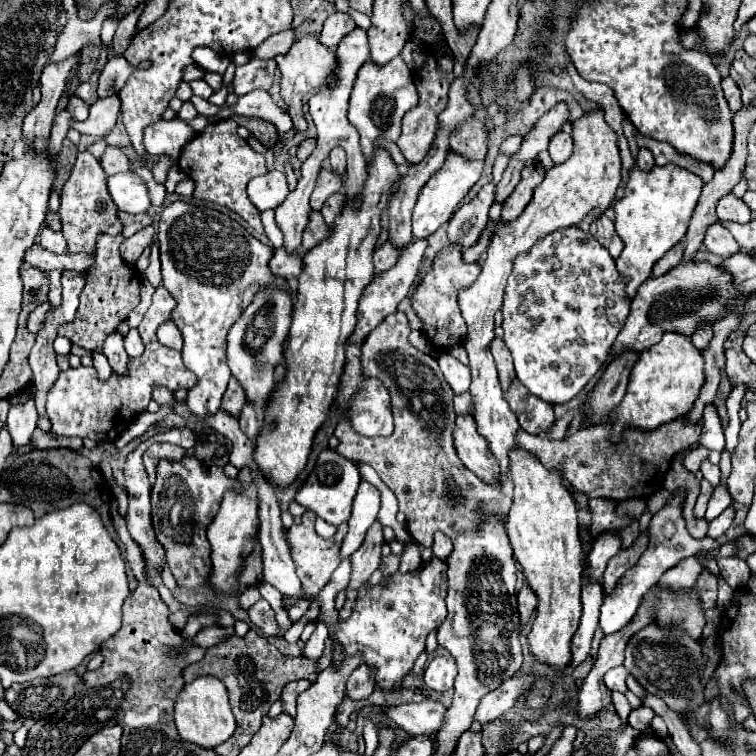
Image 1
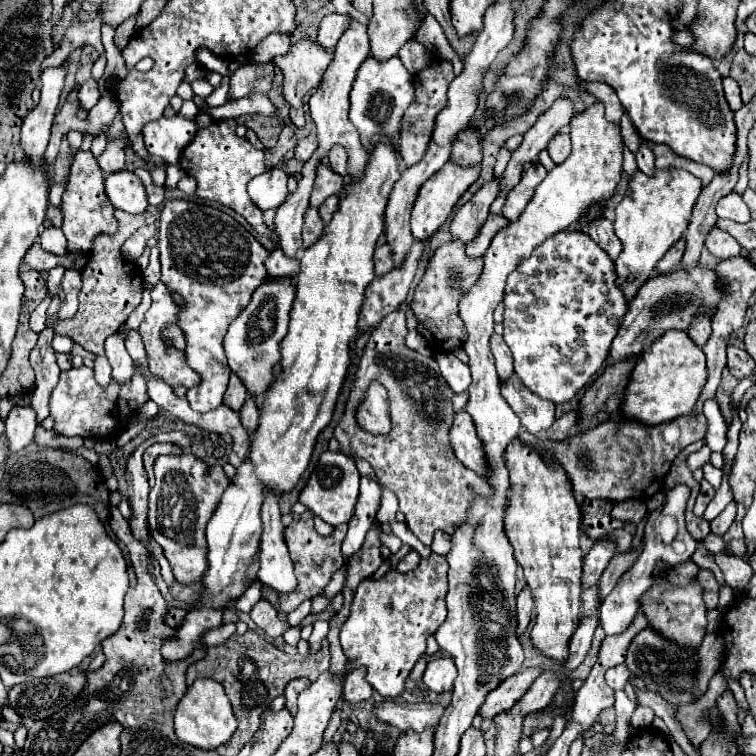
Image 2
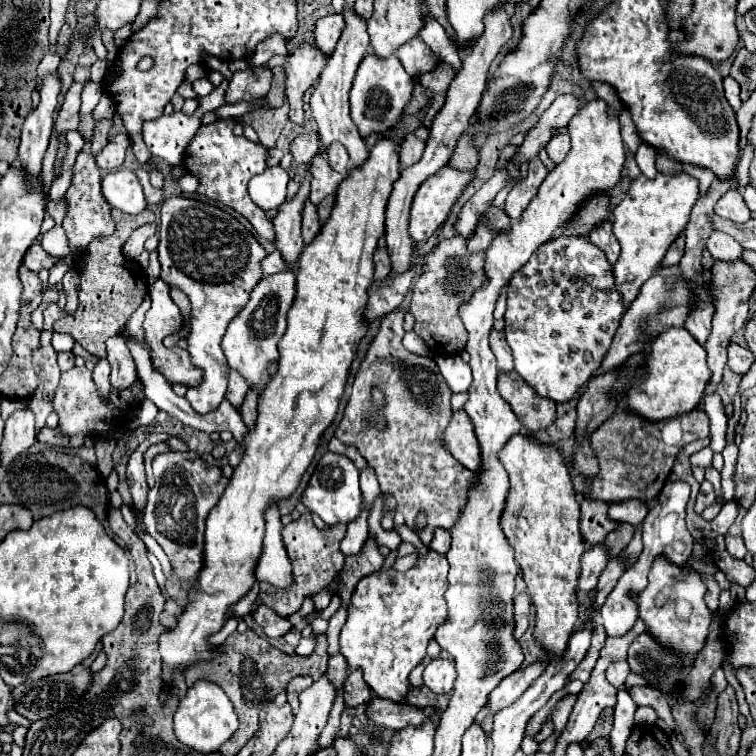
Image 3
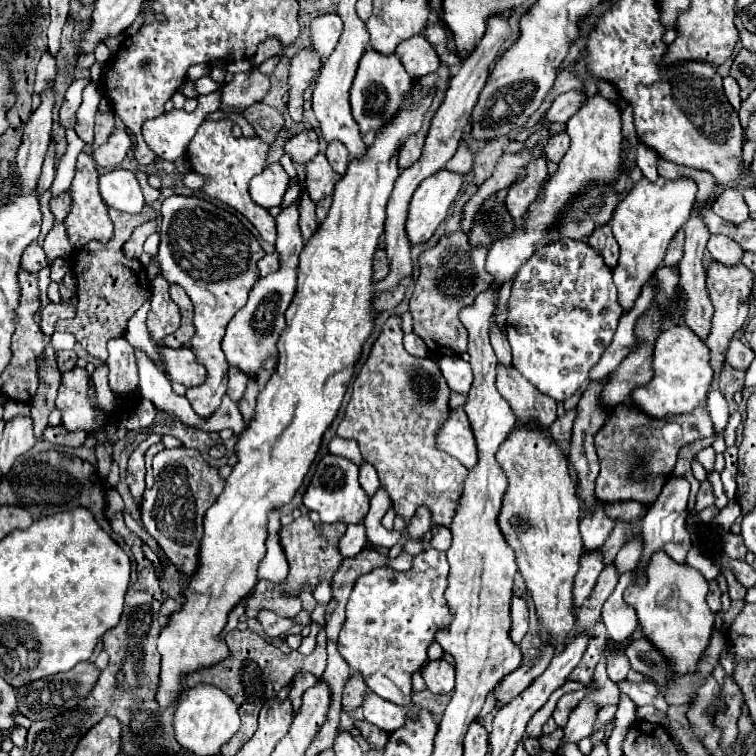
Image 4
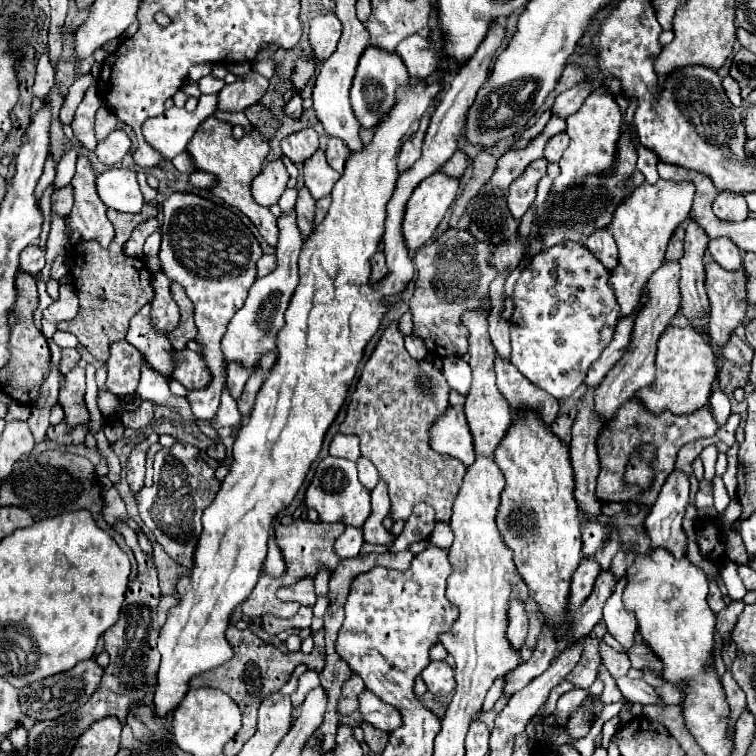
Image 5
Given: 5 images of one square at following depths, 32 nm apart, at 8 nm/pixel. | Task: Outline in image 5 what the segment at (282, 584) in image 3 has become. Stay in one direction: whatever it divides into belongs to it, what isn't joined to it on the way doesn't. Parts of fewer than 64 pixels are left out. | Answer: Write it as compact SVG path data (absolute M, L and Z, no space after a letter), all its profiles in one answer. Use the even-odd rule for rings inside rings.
M270 536L270 544L268 544L268 556L266 556L266 562L264 562L264 568L262 568L262 574L268 574L268 576L276 576L280 578L284 572L284 560L278 552L278 546L276 546L276 540L274 536Z

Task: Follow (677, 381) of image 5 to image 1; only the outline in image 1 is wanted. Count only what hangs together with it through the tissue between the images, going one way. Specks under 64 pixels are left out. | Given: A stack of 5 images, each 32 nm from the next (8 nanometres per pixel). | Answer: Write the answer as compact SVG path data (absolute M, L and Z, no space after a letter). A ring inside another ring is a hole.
M666 332L658 344L650 346L646 352L640 352L640 358L630 374L626 396L620 402L620 406L614 410L614 418L616 418L614 420L614 440L618 440L618 436L622 434L622 428L658 428L662 424L676 420L678 416L686 416L692 410L702 384L704 384L704 356L702 356L702 352L684 334Z

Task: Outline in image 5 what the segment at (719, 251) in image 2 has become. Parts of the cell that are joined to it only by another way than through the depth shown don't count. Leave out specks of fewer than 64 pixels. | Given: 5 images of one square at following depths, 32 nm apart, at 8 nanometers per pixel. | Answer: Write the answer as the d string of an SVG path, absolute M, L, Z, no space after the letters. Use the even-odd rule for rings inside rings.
M726 238L710 240L708 242L708 252L710 252L712 260L718 262L726 270L740 270L742 268L742 250Z

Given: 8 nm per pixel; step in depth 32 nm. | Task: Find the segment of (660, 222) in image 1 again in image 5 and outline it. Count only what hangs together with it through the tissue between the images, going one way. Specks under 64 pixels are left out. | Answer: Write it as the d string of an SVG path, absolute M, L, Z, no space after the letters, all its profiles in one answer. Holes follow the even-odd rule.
M658 180L654 186L644 182L614 212L610 232L618 244L618 266L610 270L608 284L614 290L622 318L632 316L638 310L646 280L662 266L666 244L674 230L688 218L692 200L694 186L690 182L670 184L668 180Z

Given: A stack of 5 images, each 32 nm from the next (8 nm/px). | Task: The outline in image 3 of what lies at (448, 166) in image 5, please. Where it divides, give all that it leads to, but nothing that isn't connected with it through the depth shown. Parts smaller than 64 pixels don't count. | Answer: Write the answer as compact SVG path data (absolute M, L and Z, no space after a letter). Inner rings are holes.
M462 136L458 140L458 148L454 150L454 156L450 158L448 166L458 168L458 170L472 170L478 162L478 150L472 146L472 136Z

